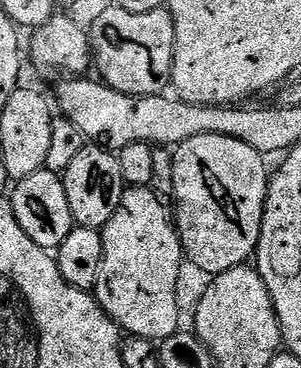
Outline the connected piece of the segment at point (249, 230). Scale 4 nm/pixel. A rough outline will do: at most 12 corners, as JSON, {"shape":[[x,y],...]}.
{"shape":[[220,135],[173,151],[173,222],[207,277],[255,254],[269,167]]}

